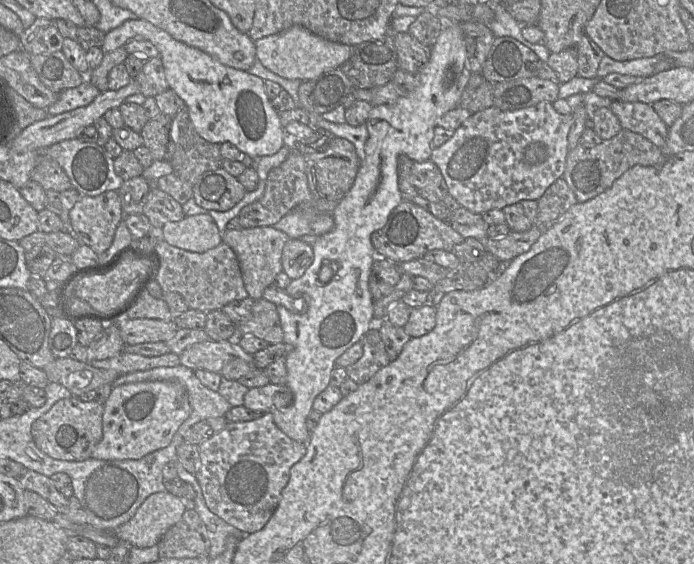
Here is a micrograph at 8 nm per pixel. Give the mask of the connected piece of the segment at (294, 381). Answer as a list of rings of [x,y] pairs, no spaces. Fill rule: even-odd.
[[[447,22],[435,44],[426,65],[419,71],[419,84],[393,104],[373,106],[365,122],[368,139],[365,144],[365,159],[360,161],[360,168],[353,186],[345,197],[338,202],[332,216],[335,226],[332,231],[318,236],[313,245],[314,259],[303,276],[291,281],[285,291],[289,295],[303,294],[308,302],[305,313],[294,313],[282,305],[277,305],[281,326],[284,332],[283,343],[288,347],[286,355],[286,385],[293,393],[293,403],[285,409],[272,409],[274,422],[278,428],[291,439],[306,443],[310,437],[306,419],[313,410],[315,398],[330,383],[335,362],[347,349],[361,341],[363,335],[375,325],[374,300],[369,289],[369,277],[376,252],[371,242],[371,235],[382,229],[392,211],[403,201],[398,186],[398,157],[406,155],[417,162],[430,159],[432,139],[437,122],[446,112],[458,107],[461,95],[471,76],[468,68],[467,50],[460,23]],[[330,261],[337,265],[337,272],[326,284],[318,279],[322,265]]]

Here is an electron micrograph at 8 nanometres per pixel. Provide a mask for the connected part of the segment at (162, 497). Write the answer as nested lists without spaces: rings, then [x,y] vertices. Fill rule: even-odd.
[[[166,490],[153,493],[138,507],[129,521],[109,531],[114,532],[120,542],[130,546],[151,547],[157,545],[165,532],[181,519],[185,510],[185,498],[176,497]]]

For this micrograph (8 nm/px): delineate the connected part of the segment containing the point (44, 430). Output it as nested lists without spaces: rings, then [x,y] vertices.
[[[72,396],[58,400],[45,414],[32,423],[31,433],[36,446],[57,460],[82,461],[91,457],[102,438],[104,405],[97,401],[82,401]]]

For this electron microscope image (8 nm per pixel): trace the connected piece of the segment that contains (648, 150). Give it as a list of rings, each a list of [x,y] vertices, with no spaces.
[[[623,129],[614,137],[593,147],[578,144],[569,150],[566,158],[564,180],[578,202],[586,202],[610,188],[613,182],[636,165],[653,166],[663,159],[660,148],[642,135]]]

